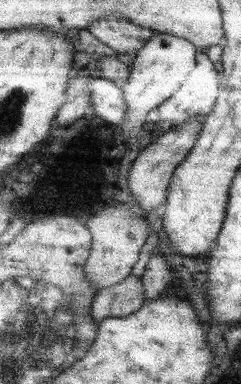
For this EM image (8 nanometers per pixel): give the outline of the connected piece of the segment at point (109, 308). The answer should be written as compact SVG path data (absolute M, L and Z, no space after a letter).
M130 275L124 282L100 290L93 313L99 324L108 317L125 318L147 303L147 292L143 276Z

